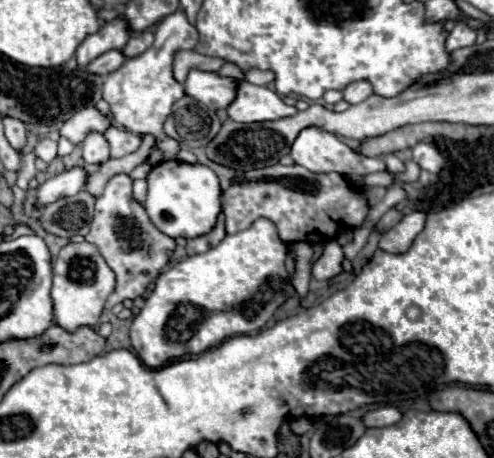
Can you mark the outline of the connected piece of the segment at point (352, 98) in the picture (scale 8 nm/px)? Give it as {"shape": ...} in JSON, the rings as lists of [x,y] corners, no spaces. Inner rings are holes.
{"shape":[[[358,80],[358,82],[348,84],[342,92],[344,92],[344,100],[348,100],[350,104],[358,104],[358,102],[362,102],[366,96],[372,94],[372,84],[370,84],[368,80]]]}

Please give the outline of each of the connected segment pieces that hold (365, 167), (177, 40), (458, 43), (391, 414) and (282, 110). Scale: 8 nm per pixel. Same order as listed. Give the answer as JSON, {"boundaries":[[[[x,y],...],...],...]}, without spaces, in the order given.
{"boundaries":[[[[306,128],[300,132],[300,136],[296,138],[296,142],[292,144],[292,152],[290,152],[292,160],[304,168],[308,168],[310,172],[338,172],[338,174],[372,174],[372,172],[380,172],[384,170],[384,162],[382,158],[368,158],[360,152],[356,152],[354,148],[350,148],[348,144],[340,142],[334,134],[330,132],[318,132],[318,128]]],[[[182,10],[166,16],[156,28],[154,44],[140,56],[128,58],[118,70],[106,76],[102,86],[102,98],[110,104],[112,122],[124,126],[134,134],[164,134],[162,126],[172,112],[176,100],[184,96],[184,86],[172,76],[172,62],[178,50],[192,50],[198,42],[198,30],[186,20]]],[[[456,24],[454,30],[450,30],[446,36],[446,50],[452,52],[456,48],[464,48],[464,46],[474,44],[476,34],[478,32],[470,32],[470,28],[466,28],[466,24]]],[[[384,404],[376,410],[370,410],[364,414],[362,422],[364,426],[390,426],[396,424],[402,418],[402,412],[391,404]]],[[[240,80],[238,96],[228,106],[228,116],[236,122],[264,122],[278,120],[296,114],[296,106],[288,106],[274,90],[266,86],[250,84],[248,80]]]]}

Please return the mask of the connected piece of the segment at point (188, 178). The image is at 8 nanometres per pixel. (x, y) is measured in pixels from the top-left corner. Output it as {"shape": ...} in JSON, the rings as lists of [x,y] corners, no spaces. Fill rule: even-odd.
{"shape":[[[164,160],[152,168],[148,174],[148,198],[144,208],[152,224],[170,238],[196,238],[210,228],[222,210],[222,190],[214,170],[202,164],[186,164],[178,160]]]}

